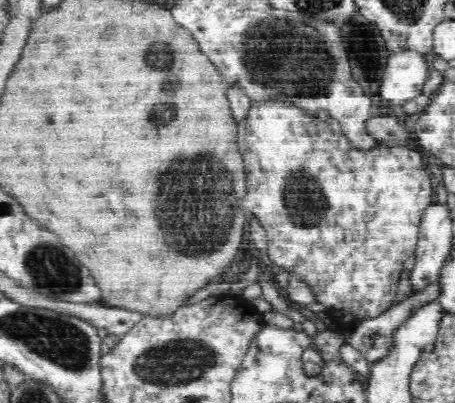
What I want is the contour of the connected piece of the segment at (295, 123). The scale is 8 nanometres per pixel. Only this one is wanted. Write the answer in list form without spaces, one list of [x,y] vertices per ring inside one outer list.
[[[262,101],[260,105],[256,103],[252,109],[250,109],[250,113],[248,113],[248,119],[244,121],[244,123],[238,123],[238,147],[240,147],[240,153],[242,153],[242,157],[244,157],[244,163],[246,163],[246,171],[250,173],[250,175],[254,175],[254,177],[246,177],[246,185],[248,185],[248,191],[246,191],[246,195],[244,195],[244,199],[242,199],[242,207],[244,207],[244,211],[250,212],[254,214],[254,217],[258,218],[261,225],[266,230],[266,236],[268,240],[268,253],[264,257],[264,260],[269,265],[276,265],[282,267],[284,271],[297,273],[301,280],[304,283],[307,283],[310,286],[311,292],[315,295],[315,301],[318,301],[320,304],[326,306],[326,312],[336,322],[337,328],[330,328],[337,330],[340,333],[343,332],[350,332],[352,329],[356,327],[356,325],[362,323],[369,318],[374,318],[375,316],[380,316],[382,313],[389,311],[393,306],[395,306],[394,299],[396,299],[396,289],[398,287],[398,283],[401,278],[401,273],[404,269],[404,261],[408,259],[410,256],[415,255],[415,249],[418,244],[418,237],[419,237],[419,225],[424,215],[424,211],[432,205],[436,201],[435,195],[435,180],[432,178],[432,173],[428,173],[427,167],[424,166],[422,163],[422,155],[417,148],[409,148],[407,145],[395,144],[394,147],[389,147],[384,145],[383,143],[378,143],[376,147],[369,149],[369,150],[361,150],[355,148],[354,146],[350,145],[350,140],[344,136],[341,132],[341,128],[338,126],[338,123],[331,119],[331,120],[320,120],[317,115],[308,115],[305,111],[302,111],[300,107],[294,107],[293,105],[288,105],[288,103],[282,103],[282,101]]]

